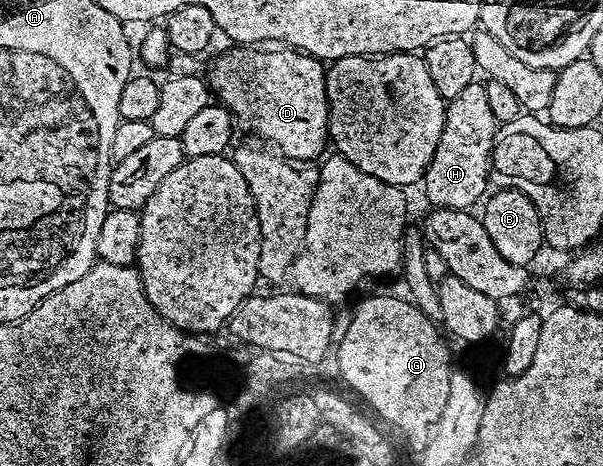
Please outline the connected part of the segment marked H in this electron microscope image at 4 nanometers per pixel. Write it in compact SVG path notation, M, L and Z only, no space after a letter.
M473 80L459 91L459 95L455 95L455 99L447 102L439 147L435 147L435 155L431 155L431 163L423 178L430 206L472 210L473 204L486 196L485 184L488 186L491 181L493 140L498 124L491 106L487 104L487 91L480 80Z

